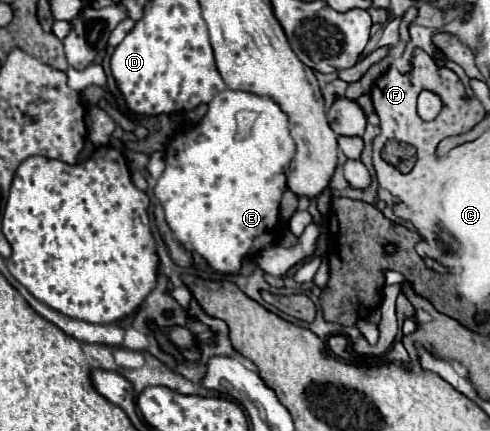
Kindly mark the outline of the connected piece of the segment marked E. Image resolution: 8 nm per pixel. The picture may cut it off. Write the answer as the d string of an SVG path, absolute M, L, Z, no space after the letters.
M222 91L218 93L210 105L208 105L208 113L206 117L194 125L194 129L188 129L184 133L178 133L170 145L167 145L165 149L165 163L166 169L164 173L160 175L156 187L154 187L153 193L156 195L156 199L164 207L164 213L166 213L166 223L168 227L172 229L172 233L176 235L178 241L184 243L186 249L190 251L196 251L198 255L202 255L210 267L218 273L236 273L240 269L240 263L242 259L248 255L248 253L256 253L260 249L266 249L270 247L272 243L278 241L280 233L278 233L278 203L280 203L280 197L286 189L286 175L284 175L284 169L288 167L290 159L294 157L294 141L288 133L288 119L286 115L280 111L280 107L270 99L270 97L260 97L260 95L252 95L252 93L244 93L244 91Z

